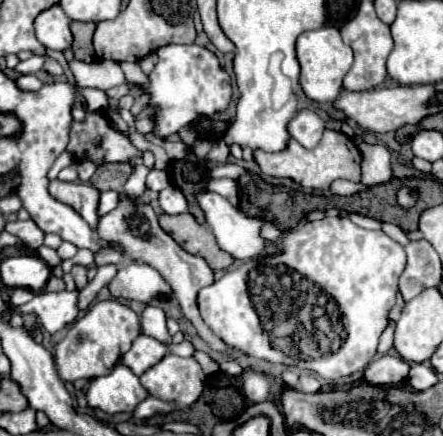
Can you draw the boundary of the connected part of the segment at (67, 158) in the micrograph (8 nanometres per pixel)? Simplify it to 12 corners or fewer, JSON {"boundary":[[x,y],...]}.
{"boundary":[[63,152],[49,170],[49,180],[55,180],[65,166],[75,162],[73,152]]}

